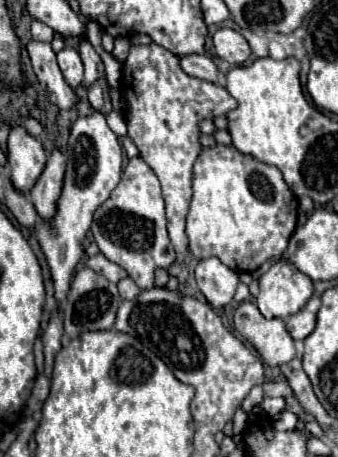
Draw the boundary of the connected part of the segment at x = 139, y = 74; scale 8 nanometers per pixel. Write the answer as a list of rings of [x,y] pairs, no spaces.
[[[156,43],[132,45],[126,61],[122,63],[122,71],[120,91],[126,99],[124,115],[128,135],[136,143],[140,157],[154,169],[160,179],[162,195],[166,199],[170,241],[176,249],[176,261],[182,265],[190,255],[184,223],[192,197],[192,165],[202,149],[198,141],[198,123],[202,119],[224,115],[236,107],[236,101],[224,87],[186,75],[180,69],[178,57]]]

